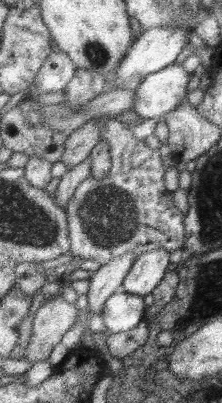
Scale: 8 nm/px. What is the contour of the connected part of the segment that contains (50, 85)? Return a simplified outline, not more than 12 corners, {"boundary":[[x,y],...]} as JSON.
{"boundary":[[51,52],[33,80],[35,93],[63,91],[75,69]]}

